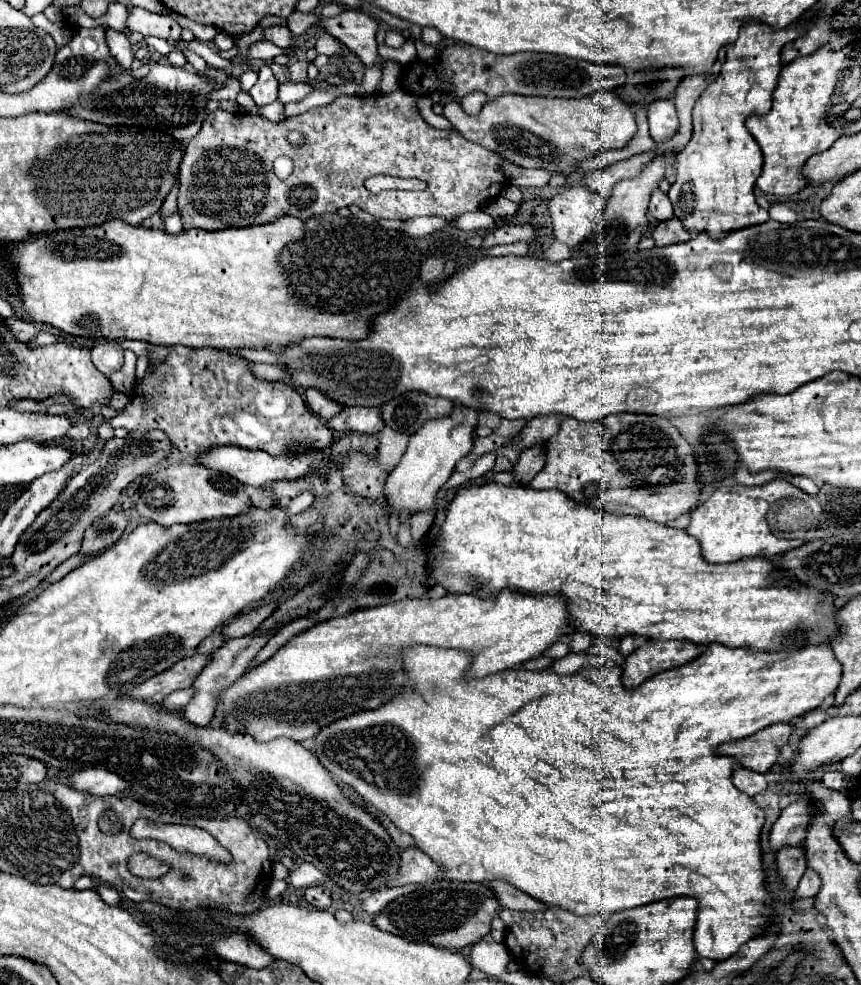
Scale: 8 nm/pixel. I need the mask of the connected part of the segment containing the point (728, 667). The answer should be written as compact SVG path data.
M416 644L416 646L408 646L402 650L404 654L400 654L400 662L402 662L402 670L404 670L404 676L408 678L406 680L406 686L404 690L396 696L396 698L390 698L386 704L382 704L380 708L374 708L374 710L362 710L362 712L356 712L356 714L350 714L346 718L340 718L328 726L324 726L318 734L316 734L316 756L320 758L320 764L338 780L342 782L344 786L356 790L366 804L374 806L382 816L386 816L400 832L404 834L410 834L416 842L416 846L428 854L432 860L440 862L448 872L444 874L444 878L450 878L450 880L460 880L460 882L486 882L486 880L506 880L510 882L512 886L516 886L518 890L524 890L526 894L546 902L546 904L552 904L552 906L562 906L574 914L580 914L580 916L586 916L586 914L604 914L604 916L610 916L614 912L620 912L620 910L628 910L628 908L636 908L636 906L644 906L644 904L650 904L654 900L664 900L664 898L674 898L674 896L692 896L692 898L698 898L700 902L700 908L698 908L698 920L696 920L696 930L694 930L694 946L696 946L696 952L698 956L702 958L710 958L710 960L724 960L724 958L730 958L732 954L736 954L736 950L748 942L752 936L758 936L764 926L768 924L768 918L774 914L774 908L770 906L772 902L772 896L766 892L764 888L764 872L762 872L762 860L760 860L760 844L758 844L758 838L760 838L760 830L762 830L762 824L764 824L764 812L752 802L750 796L746 794L740 794L734 784L732 784L732 772L736 770L736 764L738 760L732 756L720 756L716 752L716 748L724 742L730 742L730 740L742 740L742 738L748 738L752 736L754 732L770 726L770 724L776 724L776 722L792 722L796 720L798 716L804 716L806 712L818 708L822 704L822 700L826 696L830 696L834 690L836 690L836 682L840 682L840 662L836 662L830 646L826 644L820 644L820 646L804 646L802 650L800 648L792 648L788 646L786 652L770 652L770 658L766 652L750 652L746 648L726 648L726 646L720 646L720 644L712 644L708 646L700 658L696 658L694 662L690 664L684 664L680 668L672 668L672 670L666 670L666 672L660 672L648 680L644 680L640 686L636 688L626 688L622 684L622 668L620 666L604 666L604 668L582 668L578 670L576 674L568 674L568 676L560 676L552 670L538 670L538 672L530 672L530 670L524 670L524 668L516 668L516 670L504 670L500 674L490 674L490 676L484 676L484 678L466 678L464 674L470 670L472 666L472 652L466 652L466 650L452 650L452 648L436 648L436 646L424 646L424 644Z

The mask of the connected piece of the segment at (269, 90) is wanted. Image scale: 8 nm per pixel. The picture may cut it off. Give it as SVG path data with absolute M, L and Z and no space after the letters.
M262 66L258 72L258 82L252 86L250 96L254 98L256 104L264 106L264 104L272 104L274 100L278 100L278 80L274 78L272 70L268 66Z

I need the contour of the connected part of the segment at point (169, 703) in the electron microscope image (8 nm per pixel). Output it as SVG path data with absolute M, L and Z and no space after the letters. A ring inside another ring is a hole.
M188 688L188 690L178 690L178 692L172 692L172 694L162 702L162 706L164 706L164 708L170 708L170 710L180 710L180 708L184 708L192 698L194 698L194 690L192 690L192 688Z

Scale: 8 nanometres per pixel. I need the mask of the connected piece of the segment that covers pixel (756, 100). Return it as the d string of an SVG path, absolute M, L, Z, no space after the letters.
M748 22L740 28L740 36L734 44L726 48L726 62L722 66L720 76L708 84L704 94L698 98L694 106L694 132L686 148L676 154L676 182L670 186L670 200L674 206L674 216L678 216L690 232L708 232L720 236L726 234L728 230L738 230L744 226L760 224L769 220L768 210L760 208L754 198L754 184L756 178L760 176L762 170L762 154L760 146L756 146L756 140L752 134L746 130L744 120L752 114L768 114L772 108L772 92L778 84L778 76L782 72L782 62L780 62L780 52L786 42L800 38L806 34L804 22L794 22L786 28L772 30L772 26L764 22Z

